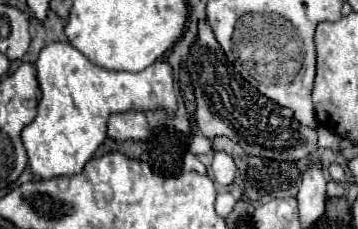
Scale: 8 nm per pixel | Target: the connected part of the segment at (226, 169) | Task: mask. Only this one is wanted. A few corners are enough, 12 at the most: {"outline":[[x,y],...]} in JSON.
{"outline":[[215,153],[211,169],[219,185],[229,185],[237,177],[233,157]]}

